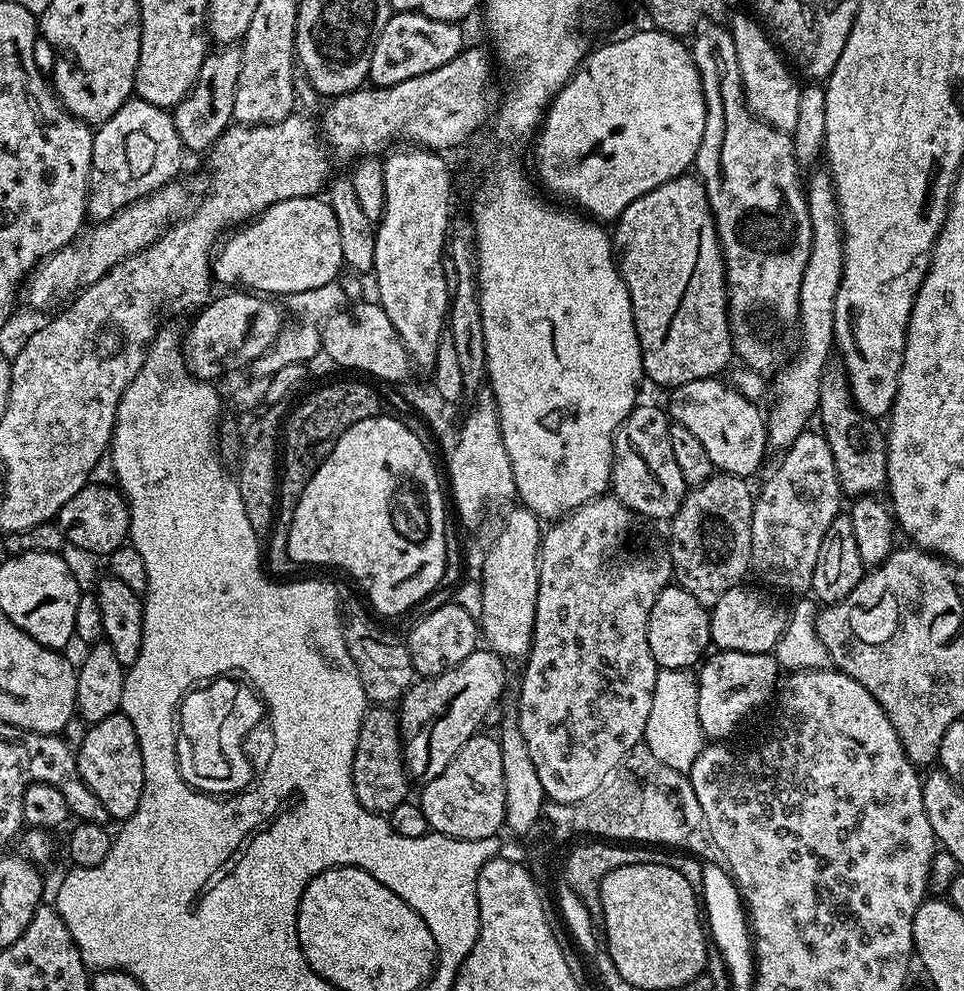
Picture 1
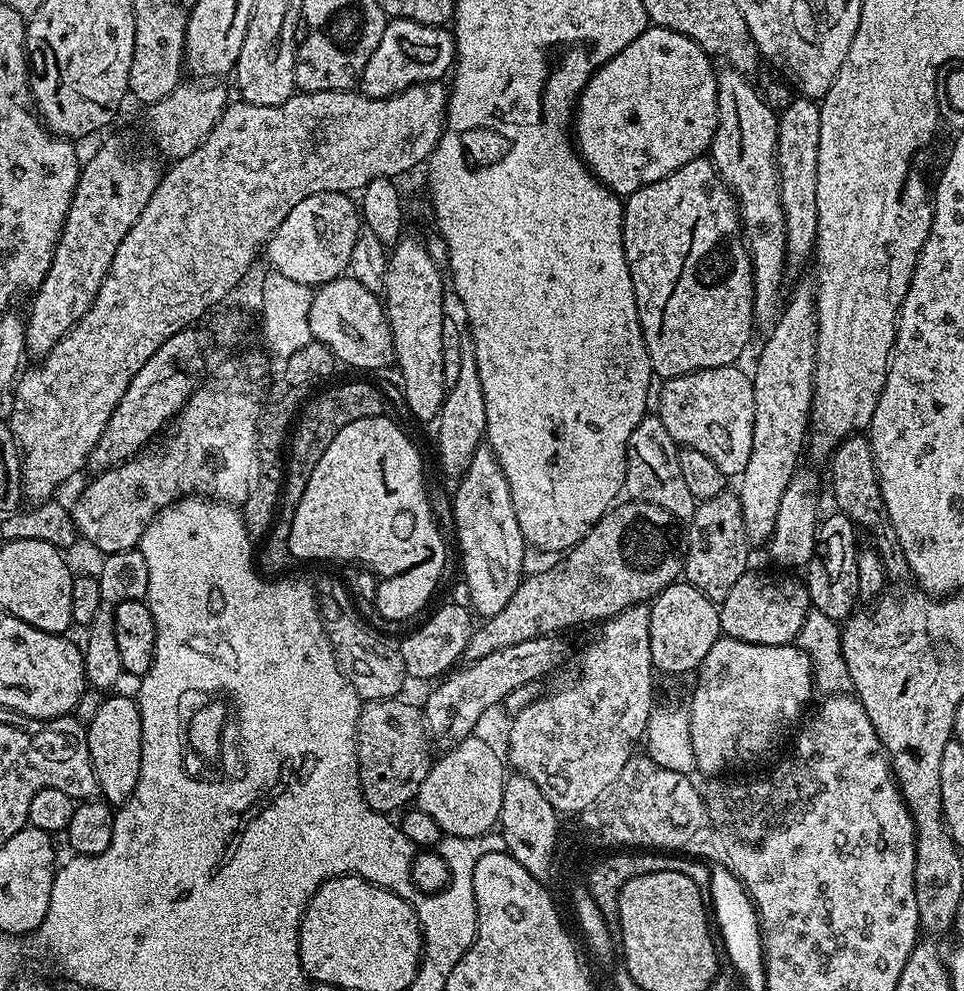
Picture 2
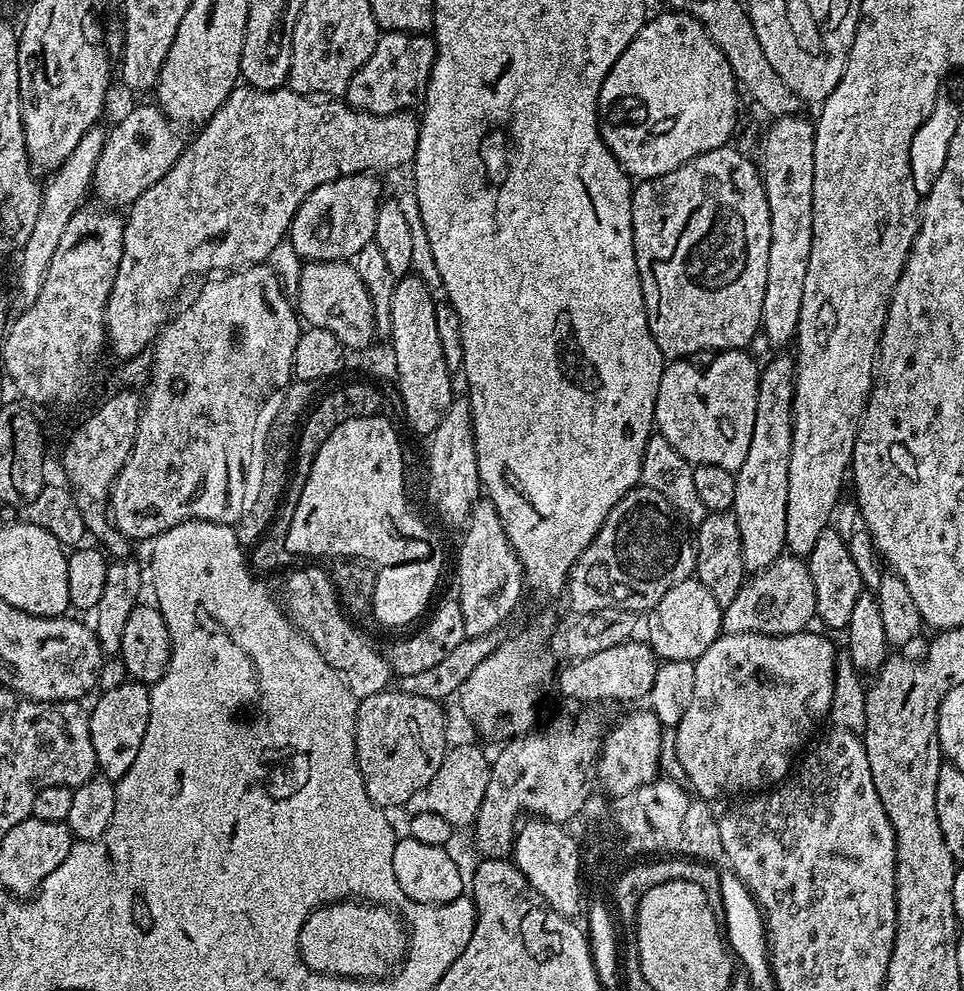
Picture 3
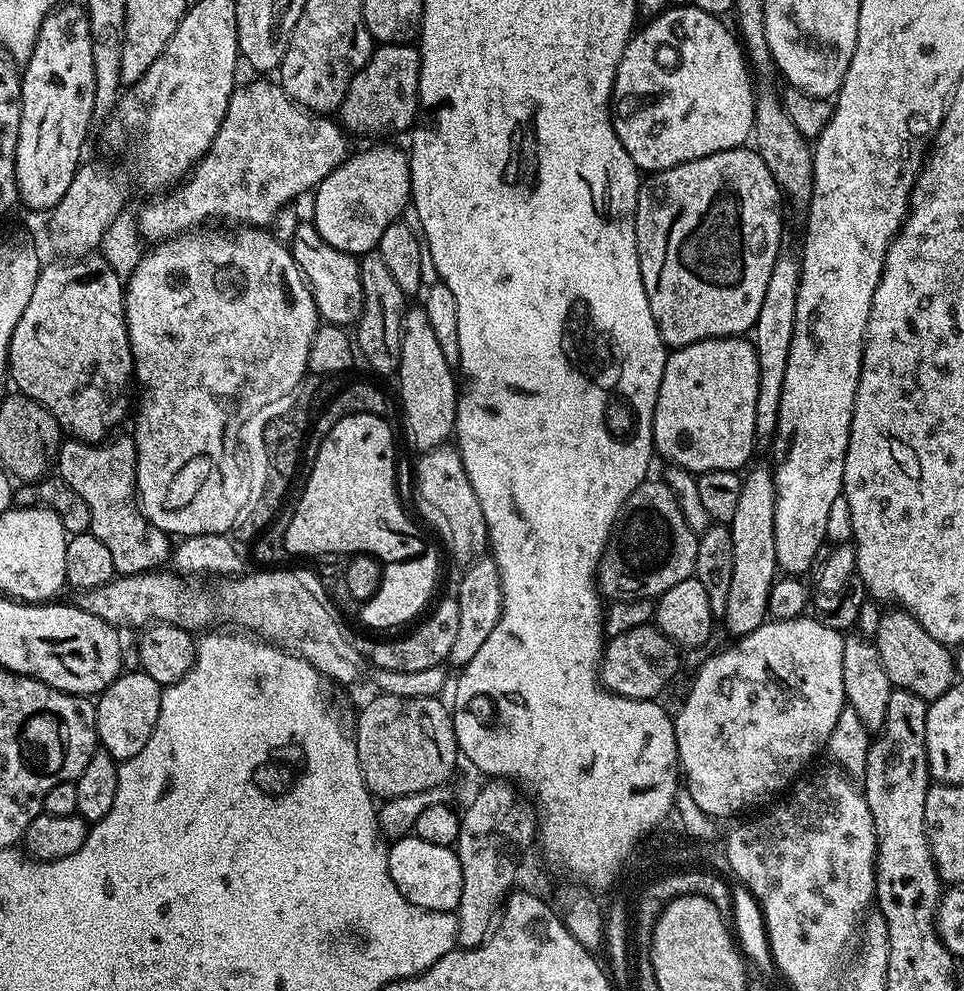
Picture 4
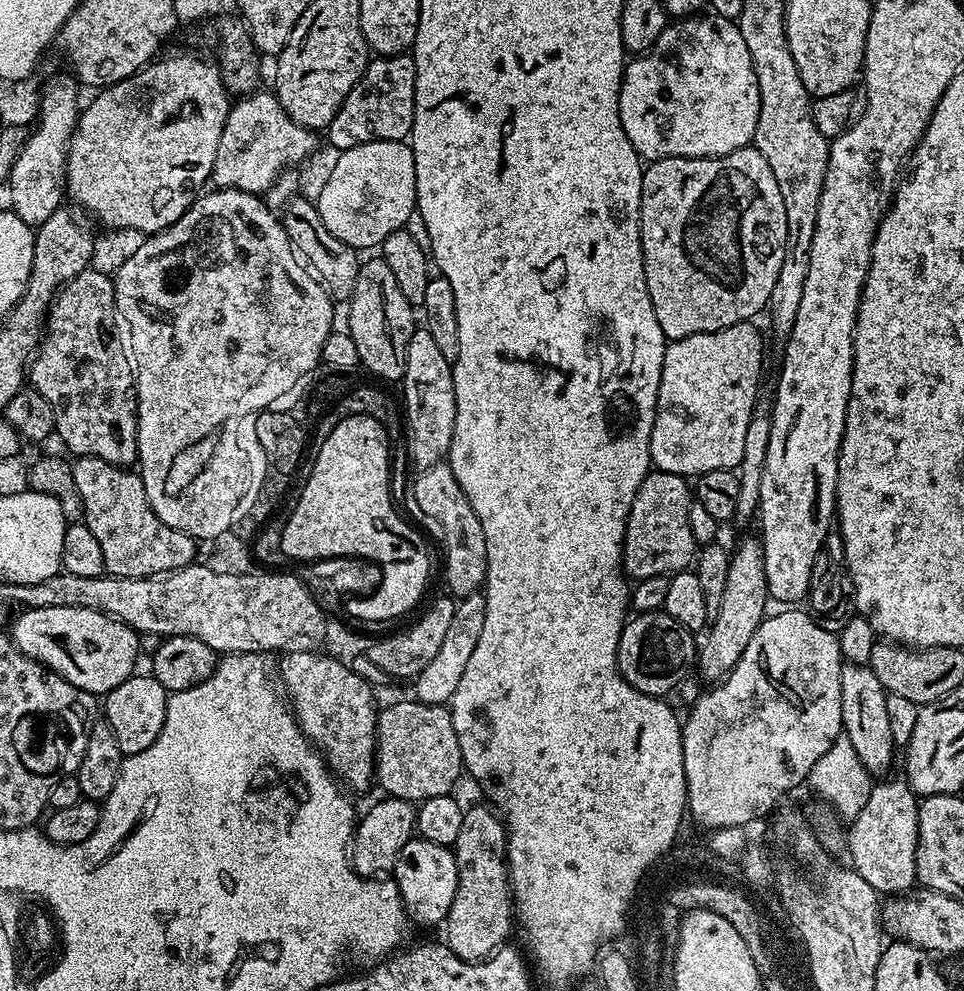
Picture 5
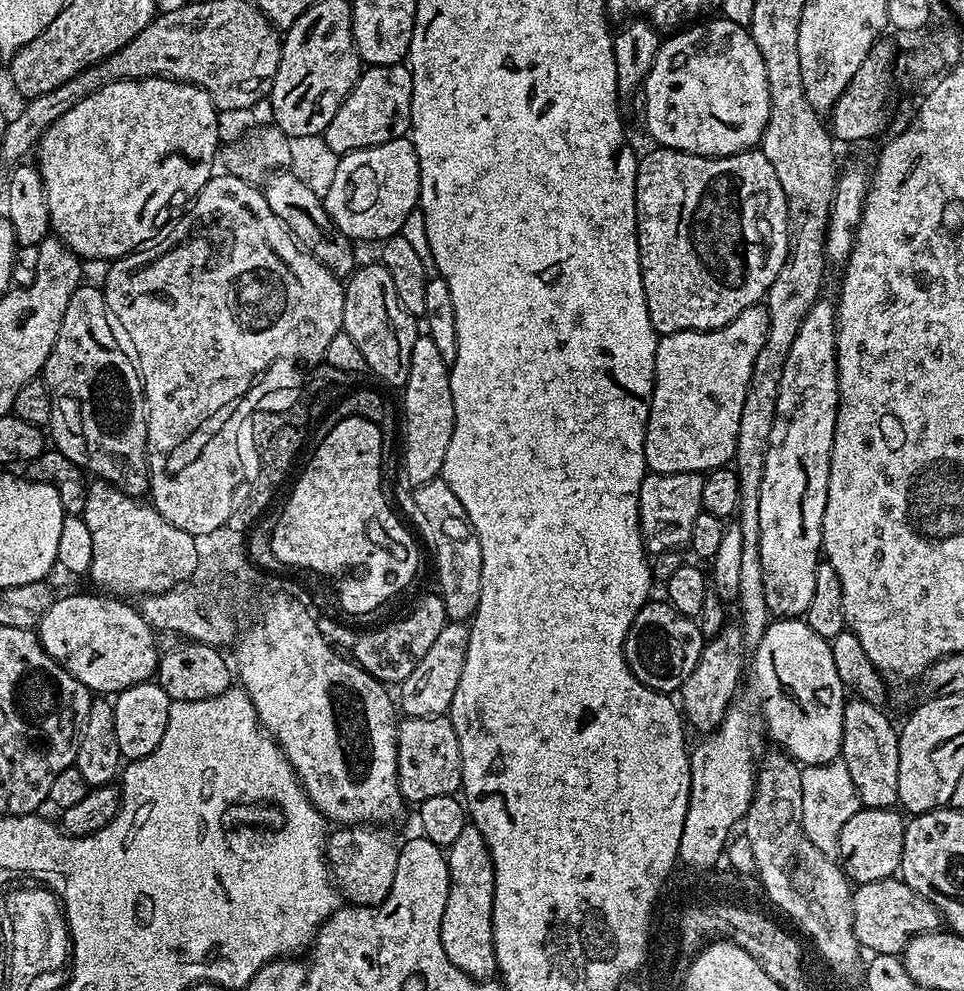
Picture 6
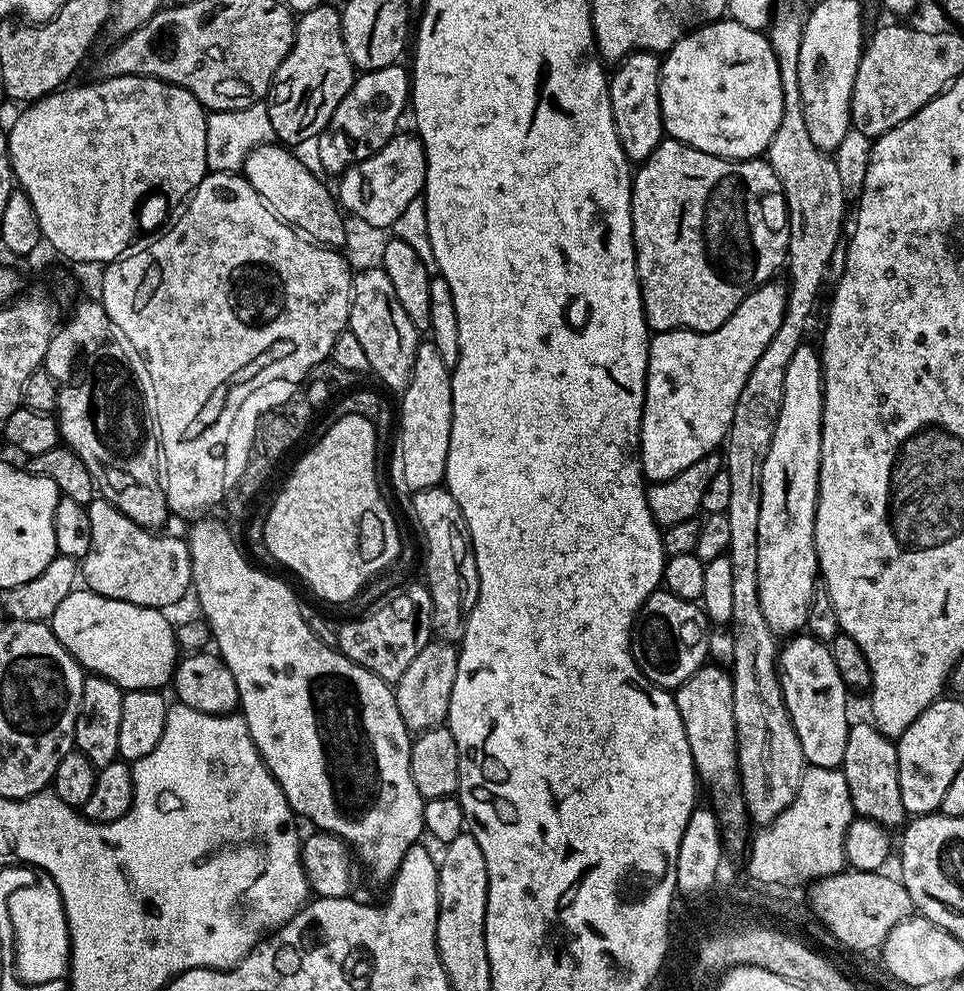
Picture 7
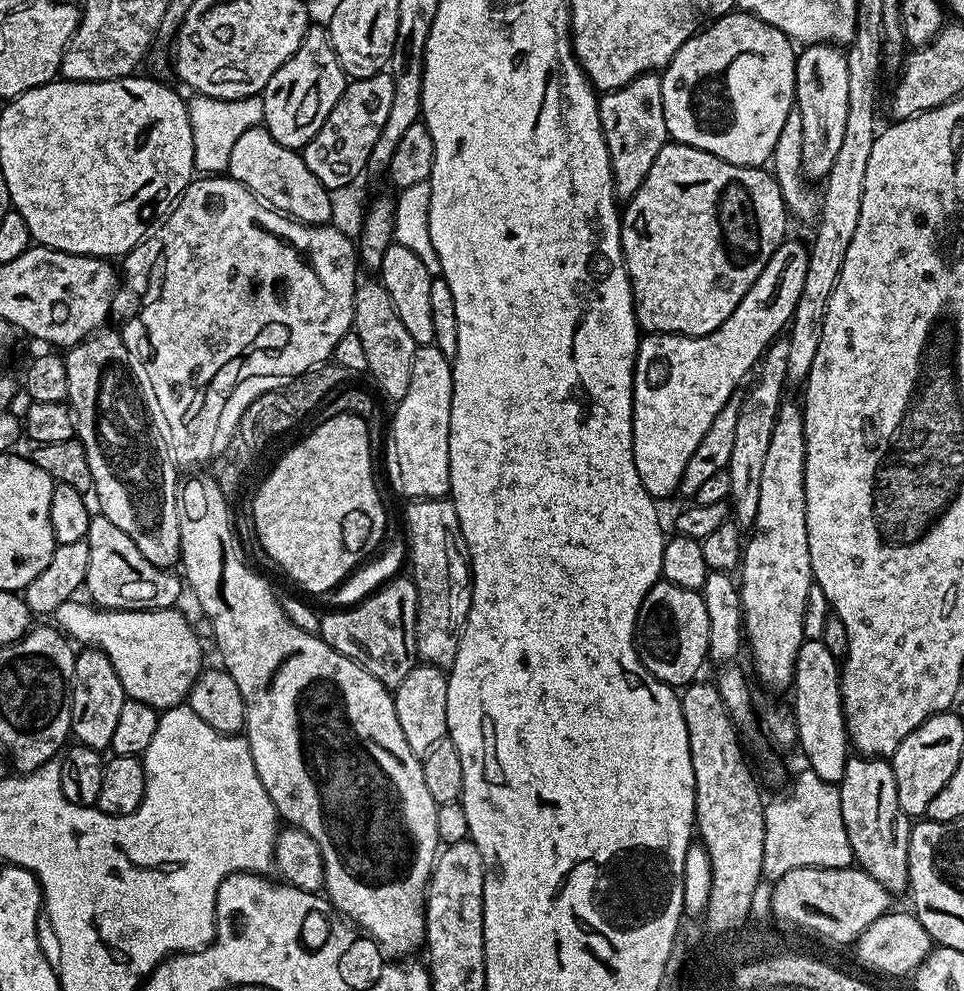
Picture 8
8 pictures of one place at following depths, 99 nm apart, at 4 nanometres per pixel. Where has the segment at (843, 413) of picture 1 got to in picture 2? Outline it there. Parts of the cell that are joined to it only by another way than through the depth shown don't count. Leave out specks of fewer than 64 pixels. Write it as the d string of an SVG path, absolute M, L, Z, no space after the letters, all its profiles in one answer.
M867 435L847 436L840 441L830 457L832 465L828 468L828 476L832 479L832 500L835 511L843 512L852 519L852 523L864 528L872 535L871 545L882 558L889 581L895 582L909 575L906 554L902 550L902 542L898 542L898 534L894 530L894 522L890 522L890 514L886 514L886 506L882 502L882 490L878 486L878 474L874 466L874 454L870 450Z

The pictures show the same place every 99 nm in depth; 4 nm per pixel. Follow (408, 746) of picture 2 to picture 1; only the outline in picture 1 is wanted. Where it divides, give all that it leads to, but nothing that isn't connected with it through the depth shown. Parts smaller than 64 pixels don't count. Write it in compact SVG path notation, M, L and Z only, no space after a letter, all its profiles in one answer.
M372 706L365 712L356 739L352 781L358 802L371 812L390 813L394 810L394 806L405 803L409 799L410 777L404 766L404 745L400 738L400 722L397 713L391 707Z

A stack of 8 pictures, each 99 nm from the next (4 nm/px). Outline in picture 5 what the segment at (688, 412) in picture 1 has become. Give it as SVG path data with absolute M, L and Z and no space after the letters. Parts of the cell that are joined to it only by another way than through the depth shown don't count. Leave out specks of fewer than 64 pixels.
M745 322L726 326L717 332L703 332L687 336L681 340L671 341L664 349L664 361L662 362L662 378L658 382L658 402L656 403L656 413L654 414L654 426L650 434L650 454L652 464L661 472L678 474L685 478L695 478L706 474L710 470L722 470L730 468L739 469L742 462L742 450L746 446L746 426L750 426L752 412L756 409L760 392L760 371L764 368L764 336L755 328L755 323Z

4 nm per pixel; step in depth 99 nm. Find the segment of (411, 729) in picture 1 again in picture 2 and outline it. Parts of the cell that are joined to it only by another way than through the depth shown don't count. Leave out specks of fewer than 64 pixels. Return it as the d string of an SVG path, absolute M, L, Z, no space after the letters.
M542 635L529 641L515 643L502 650L487 654L480 661L465 663L451 674L445 675L435 685L436 689L422 704L425 725L433 737L445 740L451 746L477 731L476 723L484 716L487 708L499 705L511 691L526 683L543 681L544 675L558 667L568 656L568 644L555 635Z

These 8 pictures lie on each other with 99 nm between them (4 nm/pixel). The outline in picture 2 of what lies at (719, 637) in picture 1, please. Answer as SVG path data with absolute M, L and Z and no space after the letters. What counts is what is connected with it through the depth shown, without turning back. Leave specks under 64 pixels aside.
M749 570L745 572L745 574L734 584L734 587L732 590L730 590L729 594L727 594L726 598L721 601L721 604L719 605L719 622L720 622L720 628L721 633L724 636L730 636L735 638L735 640L738 641L746 641L750 642L754 645L786 645L793 643L800 632L800 628L802 628L802 624L804 624L804 620L807 616L808 611L811 609L811 604L809 602L809 592L807 585L804 584L804 582L801 579L796 578L796 580L792 578L788 578L784 574L784 577L774 577L774 576L768 576L766 574L760 574L758 572L755 572L755 570Z

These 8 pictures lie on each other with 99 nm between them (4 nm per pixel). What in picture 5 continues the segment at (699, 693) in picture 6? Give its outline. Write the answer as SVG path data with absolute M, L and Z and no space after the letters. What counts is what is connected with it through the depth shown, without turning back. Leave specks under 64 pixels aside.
M759 535L744 536L736 544L730 554L730 570L726 570L726 590L722 590L722 603L718 609L718 618L710 622L708 637L698 648L698 672L704 680L719 682L742 658L746 646L750 646L750 638L758 630L758 626L766 618L769 611L770 597L766 570L764 569L764 546Z

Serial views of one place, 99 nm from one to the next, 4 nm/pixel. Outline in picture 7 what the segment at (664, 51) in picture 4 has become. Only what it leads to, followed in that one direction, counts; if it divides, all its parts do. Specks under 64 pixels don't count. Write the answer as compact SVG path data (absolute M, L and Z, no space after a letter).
M721 18L715 24L704 24L683 36L673 48L668 49L660 65L660 109L664 119L664 131L673 140L680 140L706 154L721 156L727 160L755 160L763 157L778 130L778 122L782 122L782 110L784 109L778 58L774 58L774 50L770 46L767 35L761 30L750 30L730 18Z

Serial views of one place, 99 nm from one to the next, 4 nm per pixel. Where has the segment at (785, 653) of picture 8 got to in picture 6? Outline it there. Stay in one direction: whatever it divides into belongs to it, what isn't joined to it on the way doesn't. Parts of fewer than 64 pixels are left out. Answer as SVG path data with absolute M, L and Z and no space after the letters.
M821 298L810 306L810 314L802 321L798 335L794 337L794 346L786 357L786 366L782 370L782 382L778 386L778 406L774 418L774 430L770 430L770 446L762 474L762 490L758 502L758 530L760 531L760 549L762 550L762 586L766 586L766 606L769 613L776 618L800 618L807 613L810 598L814 598L814 570L822 562L822 514L826 514L826 494L830 482L830 450L834 442L836 425L836 407L840 401L838 394L838 370L836 369L836 306L830 299Z

